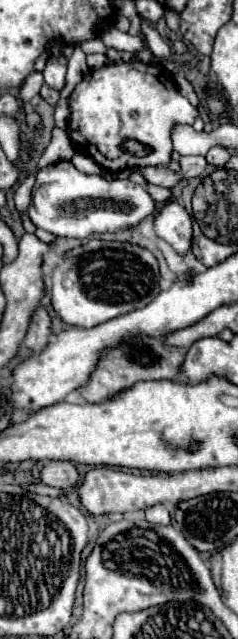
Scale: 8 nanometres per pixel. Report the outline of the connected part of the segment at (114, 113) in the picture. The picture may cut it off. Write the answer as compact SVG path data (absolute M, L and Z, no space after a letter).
M139 59L133 63L107 63L101 69L91 69L73 89L73 115L69 119L69 137L77 151L87 151L105 171L117 173L127 167L169 165L171 161L171 129L175 123L191 125L199 111L177 91L171 73L161 65L145 65Z

